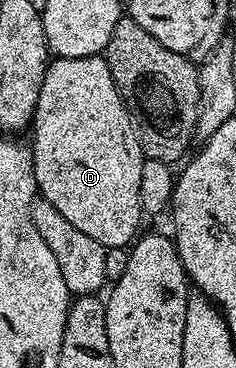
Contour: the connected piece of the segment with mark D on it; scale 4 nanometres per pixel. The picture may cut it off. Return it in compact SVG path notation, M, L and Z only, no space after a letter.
M100 55L95 57L56 57L49 60L48 69L42 79L42 91L38 91L38 103L36 104L36 113L32 117L30 133L33 133L32 141L30 140L32 170L36 176L39 196L46 198L50 203L54 203L54 208L72 226L78 227L78 231L84 232L85 235L90 235L90 239L94 239L94 243L102 243L105 249L122 249L131 246L142 229L140 226L142 210L138 195L138 182L142 180L142 163L146 158L143 151L140 150L140 140L136 137L136 130L131 117L128 115L128 109L124 106L118 87L110 75L107 60Z

